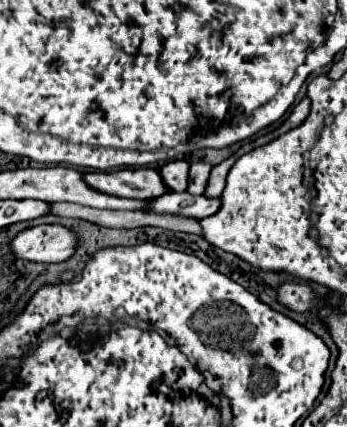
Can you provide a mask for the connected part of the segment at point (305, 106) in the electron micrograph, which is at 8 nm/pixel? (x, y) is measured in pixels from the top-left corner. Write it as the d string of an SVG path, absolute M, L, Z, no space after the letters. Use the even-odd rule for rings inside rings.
M304 96L304 98L292 108L292 112L290 112L290 116L288 116L290 124L292 124L292 126L300 126L300 124L306 120L308 112L310 112L310 98Z

